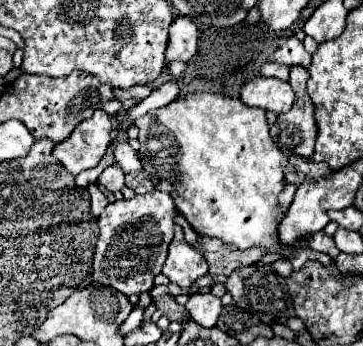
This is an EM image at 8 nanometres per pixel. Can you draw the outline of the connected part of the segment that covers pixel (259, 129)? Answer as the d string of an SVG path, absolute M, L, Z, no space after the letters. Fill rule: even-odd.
M199 93L175 99L173 103L139 117L135 125L139 127L139 159L143 163L143 171L153 181L155 189L173 197L177 211L189 221L197 235L221 239L237 249L259 247L265 249L265 253L279 253L281 261L291 257L293 249L285 249L285 245L277 241L277 223L283 217L279 195L287 185L287 157L277 149L269 135L263 109L247 107L239 99L219 93Z

